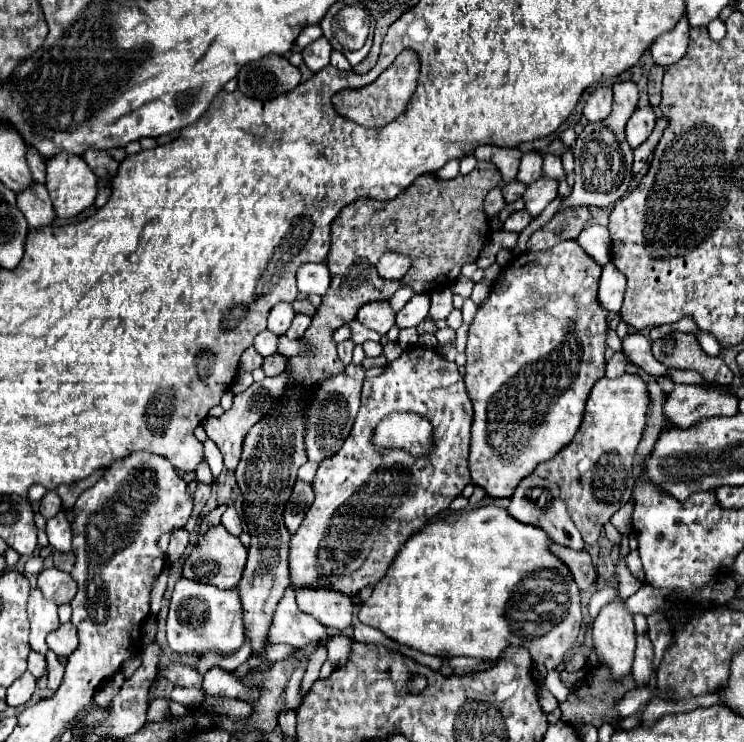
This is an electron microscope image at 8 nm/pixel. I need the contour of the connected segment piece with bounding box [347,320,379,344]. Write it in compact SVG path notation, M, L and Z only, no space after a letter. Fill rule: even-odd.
M357 320L349 322L347 326L351 328L351 342L353 342L353 344L363 344L365 340L375 340L375 342L379 342L379 334L373 332L373 330L365 330Z

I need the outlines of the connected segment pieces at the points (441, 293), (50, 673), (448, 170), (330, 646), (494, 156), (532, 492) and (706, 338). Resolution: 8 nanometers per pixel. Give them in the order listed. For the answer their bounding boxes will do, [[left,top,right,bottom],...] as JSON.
[[429,288,453,322],[45,650,63,692],[435,160,459,178],[327,636,353,668],[475,144,523,184],[507,474,583,550],[697,332,721,356]]

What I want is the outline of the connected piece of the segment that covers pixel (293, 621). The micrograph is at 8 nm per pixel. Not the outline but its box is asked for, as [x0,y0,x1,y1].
[269,588,327,650]

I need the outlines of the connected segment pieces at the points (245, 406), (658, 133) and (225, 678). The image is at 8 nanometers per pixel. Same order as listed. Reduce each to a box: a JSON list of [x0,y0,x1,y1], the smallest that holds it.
[[203,370,293,470],[635,118,667,174],[203,666,263,704]]

